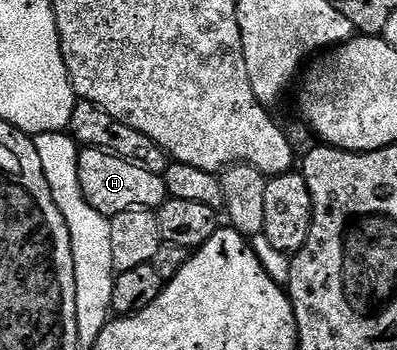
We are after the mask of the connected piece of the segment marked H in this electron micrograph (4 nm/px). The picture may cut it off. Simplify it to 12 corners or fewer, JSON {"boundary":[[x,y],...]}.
{"boundary":[[83,148],[81,192],[97,212],[167,201],[162,174]]}

